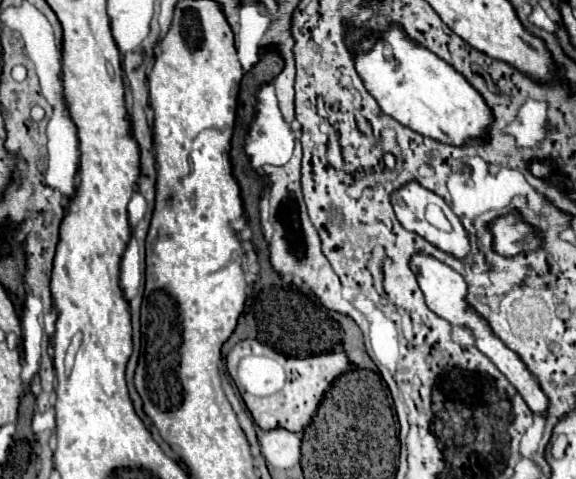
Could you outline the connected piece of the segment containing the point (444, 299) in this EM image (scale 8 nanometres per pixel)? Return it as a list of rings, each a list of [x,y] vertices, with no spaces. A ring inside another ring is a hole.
[[[416,254],[416,256],[412,258],[410,266],[412,266],[412,270],[416,272],[416,278],[418,278],[418,284],[420,284],[422,292],[424,292],[424,298],[426,298],[428,308],[430,308],[434,314],[438,314],[440,318],[448,320],[452,326],[456,326],[456,328],[468,332],[468,334],[472,336],[472,340],[474,340],[474,346],[476,346],[482,354],[486,354],[486,356],[496,364],[496,368],[512,382],[512,386],[522,394],[522,398],[524,398],[524,402],[528,404],[528,408],[532,410],[532,414],[534,414],[534,416],[540,416],[540,418],[546,418],[550,404],[548,404],[548,396],[546,396],[544,390],[540,388],[538,378],[528,370],[528,366],[520,360],[520,356],[518,356],[516,352],[512,352],[512,350],[492,332],[488,320],[482,318],[482,316],[468,304],[468,300],[466,300],[466,296],[468,296],[468,286],[466,286],[466,282],[464,282],[464,278],[462,278],[458,272],[454,272],[450,266],[438,262],[438,260],[430,258],[430,256],[422,256],[422,254]]]

